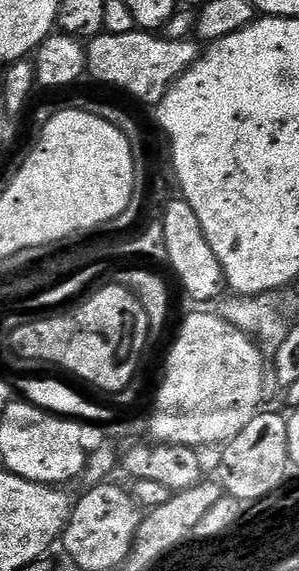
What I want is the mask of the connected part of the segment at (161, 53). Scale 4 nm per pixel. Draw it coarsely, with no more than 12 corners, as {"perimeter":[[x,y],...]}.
{"perimeter":[[105,31],[89,79],[156,106],[198,60],[197,39]]}

